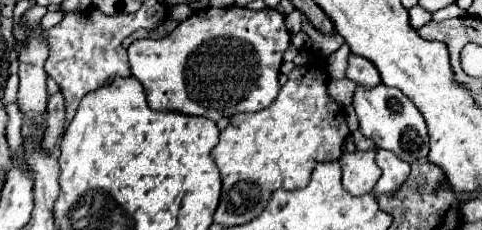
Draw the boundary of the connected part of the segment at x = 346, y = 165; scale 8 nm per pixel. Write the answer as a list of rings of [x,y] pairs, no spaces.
[[[375,150],[341,156],[341,168],[343,168],[343,186],[353,196],[373,192],[373,186],[381,176],[379,166],[375,164]]]

